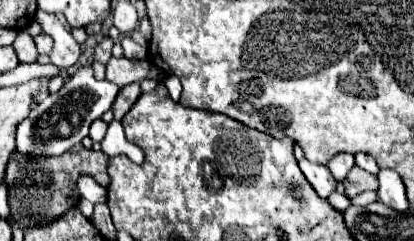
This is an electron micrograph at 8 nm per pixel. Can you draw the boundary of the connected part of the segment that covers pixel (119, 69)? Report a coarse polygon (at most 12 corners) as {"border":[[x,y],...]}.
{"border":[[126,57],[108,61],[106,79],[118,87],[142,79],[162,81],[164,73],[150,61]]}

